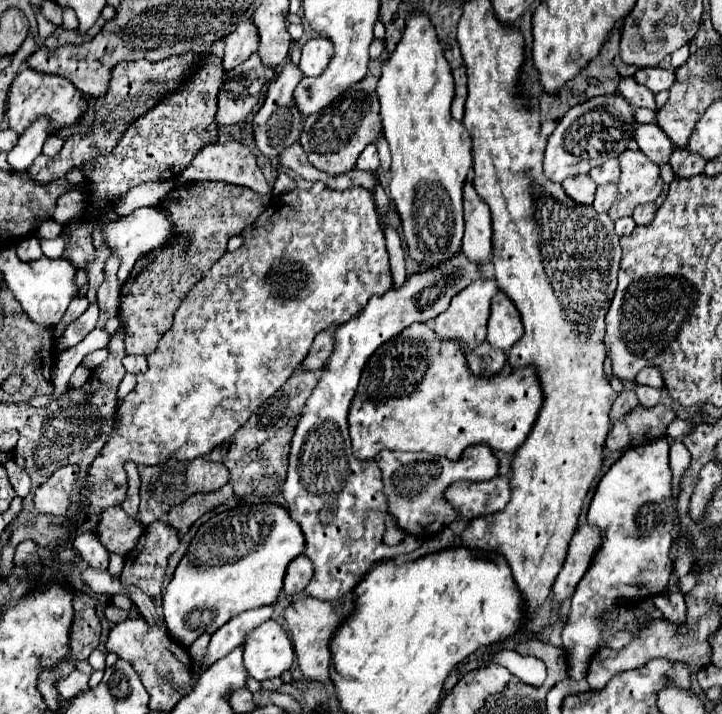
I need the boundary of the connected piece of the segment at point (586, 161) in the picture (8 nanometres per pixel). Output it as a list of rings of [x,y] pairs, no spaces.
[[[618,93],[600,95],[600,97],[594,97],[586,103],[572,107],[558,121],[554,133],[548,139],[546,155],[544,155],[546,177],[552,183],[562,183],[566,177],[588,173],[592,167],[602,163],[604,153],[608,153],[608,149],[596,147],[592,143],[606,143],[606,131],[610,131],[610,135],[614,135],[614,139],[618,139],[618,143],[622,143],[622,147],[618,147],[618,153],[626,151],[630,141],[634,139],[634,125],[636,125],[634,111],[632,111],[632,107],[628,107],[628,103]]]

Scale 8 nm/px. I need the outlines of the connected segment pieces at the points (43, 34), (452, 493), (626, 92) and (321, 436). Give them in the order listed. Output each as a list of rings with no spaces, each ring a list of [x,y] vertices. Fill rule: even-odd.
[[[32,5],[32,7],[37,16],[39,40],[44,41],[48,36],[50,36],[56,30],[56,26],[45,19],[45,17],[41,13],[39,6]]]
[[[498,475],[482,483],[458,481],[446,491],[446,499],[460,511],[460,515],[474,519],[478,515],[502,511],[510,499],[510,493],[510,477]]]
[[[626,77],[618,85],[618,93],[632,105],[632,107],[646,107],[646,109],[656,109],[654,103],[654,93],[650,93],[648,87],[642,87],[640,83],[634,83],[632,77]]]
[[[460,251],[458,255],[450,257],[446,263],[440,263],[438,267],[430,267],[426,271],[410,275],[402,287],[386,291],[386,295],[374,295],[358,313],[354,319],[346,321],[336,331],[336,345],[334,351],[326,363],[328,371],[320,377],[318,385],[314,387],[310,399],[306,401],[302,419],[296,427],[296,433],[292,437],[292,449],[290,449],[290,467],[288,477],[284,483],[284,499],[288,503],[290,517],[300,525],[306,547],[304,553],[314,563],[314,577],[306,587],[306,593],[310,597],[318,599],[338,599],[344,593],[352,591],[362,577],[374,567],[374,563],[384,559],[394,559],[396,555],[408,554],[421,547],[423,539],[419,536],[407,534],[405,539],[394,547],[388,547],[382,543],[384,535],[384,515],[386,515],[386,501],[382,495],[382,479],[380,479],[380,467],[374,459],[360,461],[350,451],[350,435],[348,435],[348,411],[350,403],[356,395],[356,387],[362,375],[362,369],[368,361],[368,357],[388,339],[396,337],[400,331],[404,331],[412,323],[426,323],[428,319],[438,317],[442,311],[448,309],[450,299],[468,287],[476,277],[480,275],[480,265],[470,263],[466,255]]]

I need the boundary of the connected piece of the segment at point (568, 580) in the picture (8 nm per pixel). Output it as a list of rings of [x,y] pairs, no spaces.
[[[582,525],[574,533],[568,555],[566,555],[566,563],[564,563],[562,571],[558,573],[556,583],[552,587],[552,603],[562,605],[566,599],[570,599],[574,595],[578,581],[590,567],[594,553],[600,549],[598,545],[602,543],[602,539],[598,535],[600,535],[600,531],[594,529],[592,525]]]

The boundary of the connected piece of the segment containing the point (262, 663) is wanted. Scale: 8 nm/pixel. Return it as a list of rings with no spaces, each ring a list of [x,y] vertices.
[[[266,621],[244,639],[244,667],[250,677],[266,681],[280,677],[294,665],[294,649],[288,633],[276,621]]]

